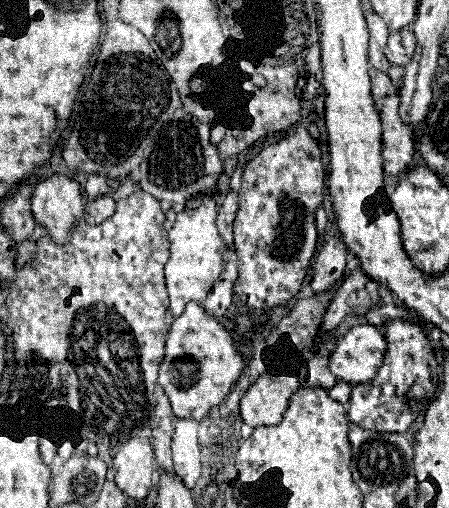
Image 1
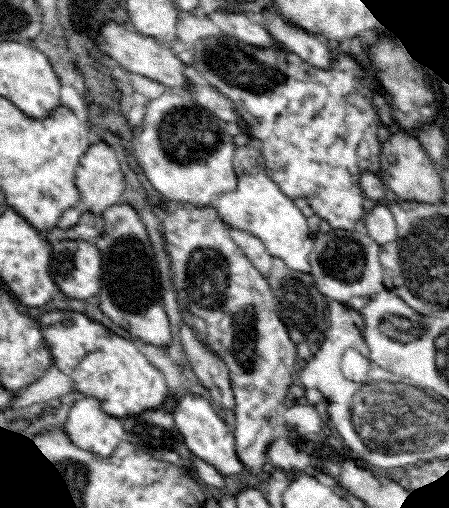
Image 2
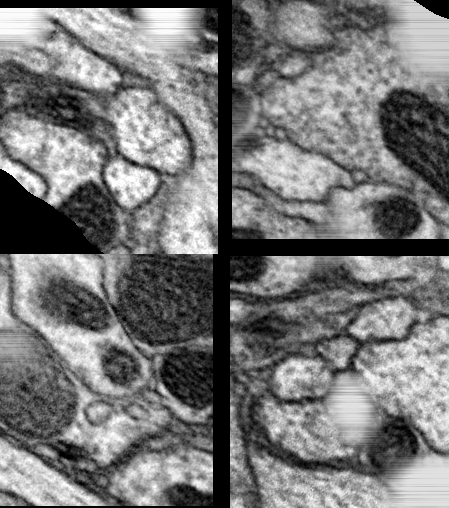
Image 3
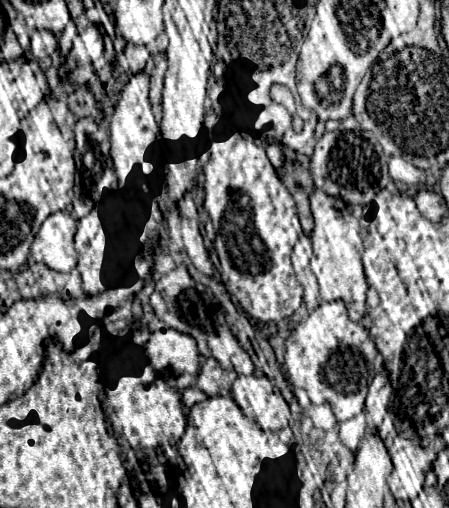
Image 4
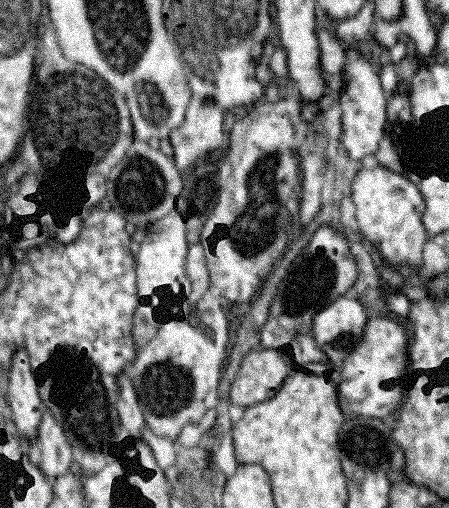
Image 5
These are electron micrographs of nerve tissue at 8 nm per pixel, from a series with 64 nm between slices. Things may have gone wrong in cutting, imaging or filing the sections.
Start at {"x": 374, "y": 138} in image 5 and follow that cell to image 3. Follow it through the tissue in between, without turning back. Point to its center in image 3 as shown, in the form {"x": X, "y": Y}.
{"x": 76, "y": 65}

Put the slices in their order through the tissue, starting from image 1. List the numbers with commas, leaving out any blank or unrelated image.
1, 3, 4, 5, 2

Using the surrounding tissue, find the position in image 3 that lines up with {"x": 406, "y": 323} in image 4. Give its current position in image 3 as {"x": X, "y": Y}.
{"x": 379, "y": 141}

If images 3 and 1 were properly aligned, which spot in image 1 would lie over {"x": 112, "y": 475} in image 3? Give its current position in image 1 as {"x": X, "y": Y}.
{"x": 303, "y": 127}

